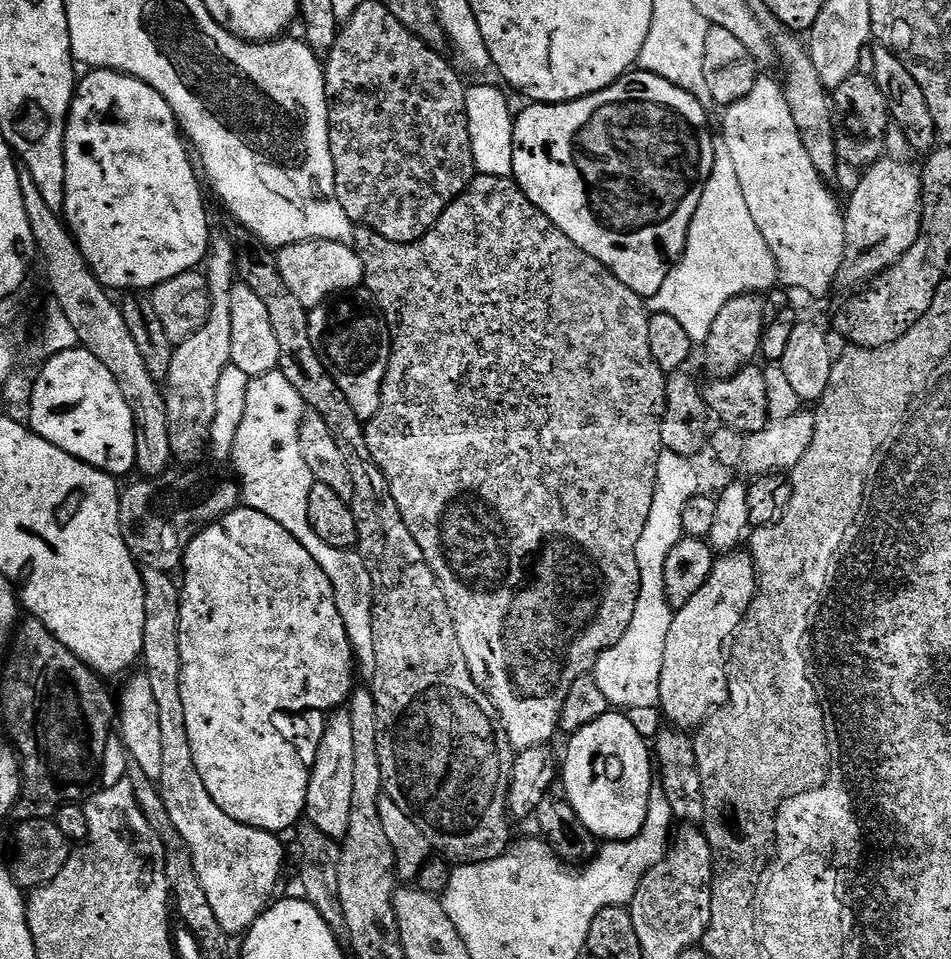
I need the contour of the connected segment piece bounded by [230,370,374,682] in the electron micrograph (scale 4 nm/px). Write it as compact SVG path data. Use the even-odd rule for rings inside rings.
M275 370L249 379L246 410L234 438L230 463L236 467L235 475L238 477L243 503L266 514L266 518L274 518L274 522L294 534L294 538L298 538L298 542L302 542L302 546L310 550L314 562L322 566L326 578L330 578L338 614L350 638L355 671L359 675L361 672L364 680L370 682L374 678L374 618L370 570L366 570L366 562L359 551L335 548L322 542L322 538L318 538L318 534L314 534L310 526L308 503L314 481L310 466L306 466L306 458L302 458L302 446L298 446L298 426L305 408L298 390L290 386L286 374Z

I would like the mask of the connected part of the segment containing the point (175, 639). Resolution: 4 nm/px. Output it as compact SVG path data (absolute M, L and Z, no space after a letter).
M144 568L142 575L146 590L142 672L148 677L150 690L154 690L154 703L158 705L158 722L162 729L162 778L158 781L158 787L174 826L178 826L186 842L198 882L202 882L202 890L206 890L206 899L214 909L218 926L229 934L244 934L273 899L272 891L280 878L286 848L280 845L279 835L238 823L218 807L214 798L210 798L198 774L198 766L194 766L190 738L186 734L186 710L182 710L181 585L177 581L175 584L173 577L162 570Z

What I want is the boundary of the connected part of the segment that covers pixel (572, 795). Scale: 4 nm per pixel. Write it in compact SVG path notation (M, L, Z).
M609 710L602 718L590 722L590 726L571 733L569 740L572 741L569 742L564 756L562 752L563 795L567 796L578 818L593 836L604 842L633 840L644 830L650 790L654 786L654 760L650 755L649 741L640 737L638 730L634 730L626 716L616 710Z

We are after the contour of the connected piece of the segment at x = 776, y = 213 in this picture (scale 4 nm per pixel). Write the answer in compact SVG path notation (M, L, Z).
M761 75L750 92L740 101L725 107L722 114L722 143L726 150L730 150L730 159L738 174L738 186L742 186L742 194L746 197L746 206L776 262L779 283L791 291L800 290L814 298L824 297L830 286L833 287L841 266L845 240L843 209L835 194L828 189L831 187L824 177L814 170L814 162L810 162L806 146L802 146L798 126L794 126L794 114L790 114L790 106L786 106L781 81Z

